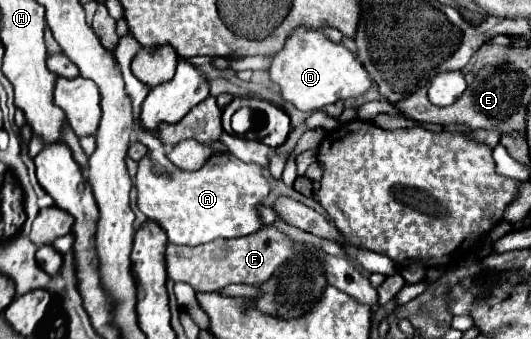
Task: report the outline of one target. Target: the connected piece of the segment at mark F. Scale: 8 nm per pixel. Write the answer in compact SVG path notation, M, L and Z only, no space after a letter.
M264 225L260 231L222 241L214 239L204 245L184 247L184 245L166 245L166 275L172 281L184 281L194 289L202 291L220 291L230 283L246 283L246 285L262 285L268 281L274 271L290 261L294 255L294 241L284 235L280 229Z

